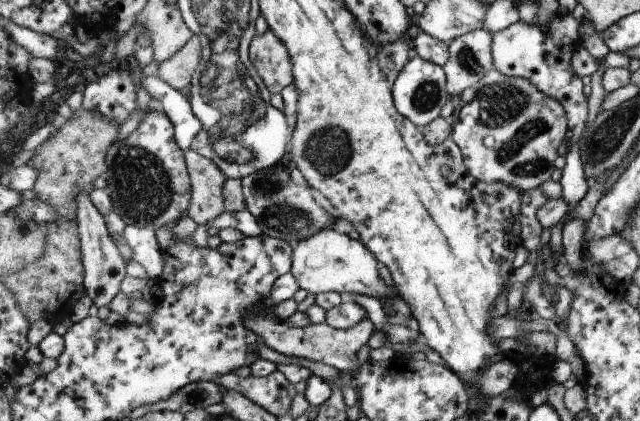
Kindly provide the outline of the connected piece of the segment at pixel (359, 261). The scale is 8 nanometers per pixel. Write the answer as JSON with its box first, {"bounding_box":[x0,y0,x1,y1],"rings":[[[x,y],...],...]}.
{"bounding_box":[292,228,402,315],"rings":[[[333,228],[321,229],[319,233],[301,239],[293,251],[292,273],[300,287],[307,292],[314,296],[335,291],[342,295],[359,293],[375,297],[387,303],[387,311],[395,315],[395,299],[402,297],[396,287],[387,287],[385,279],[377,270],[379,266],[373,252],[360,239],[351,239],[347,234],[338,233]]]}

